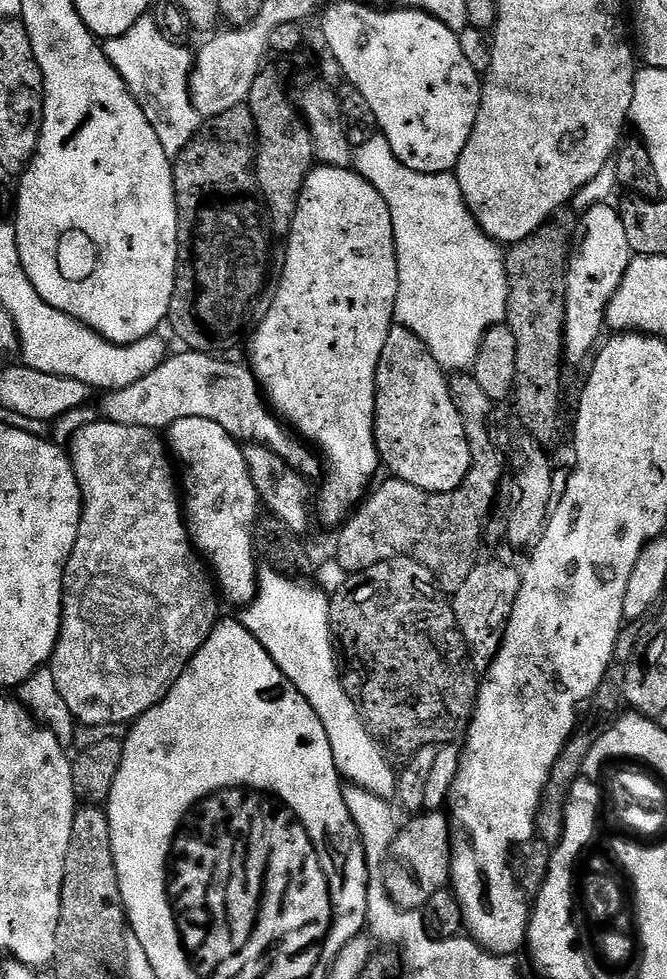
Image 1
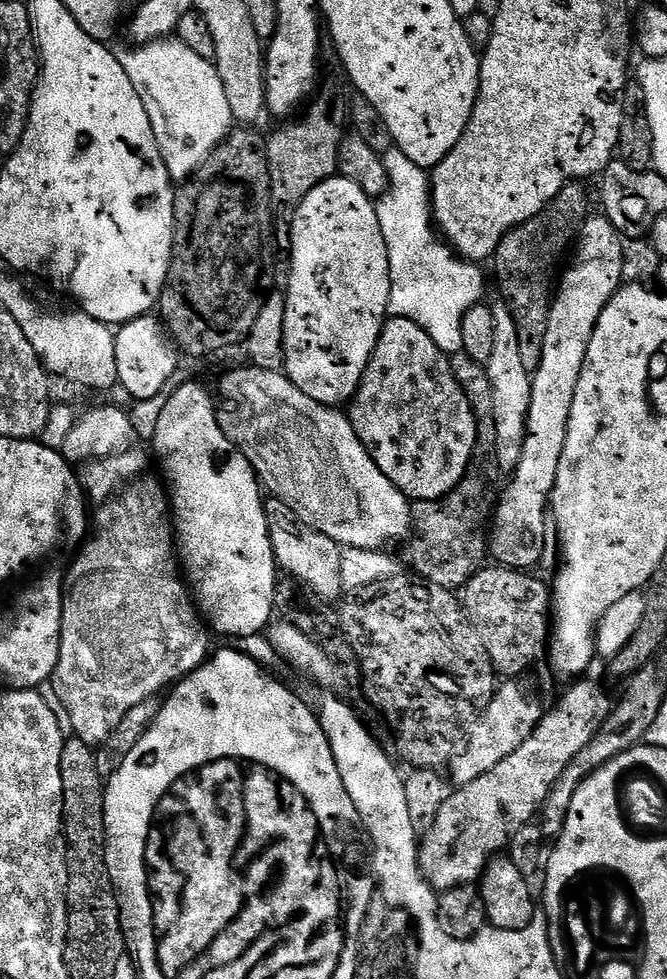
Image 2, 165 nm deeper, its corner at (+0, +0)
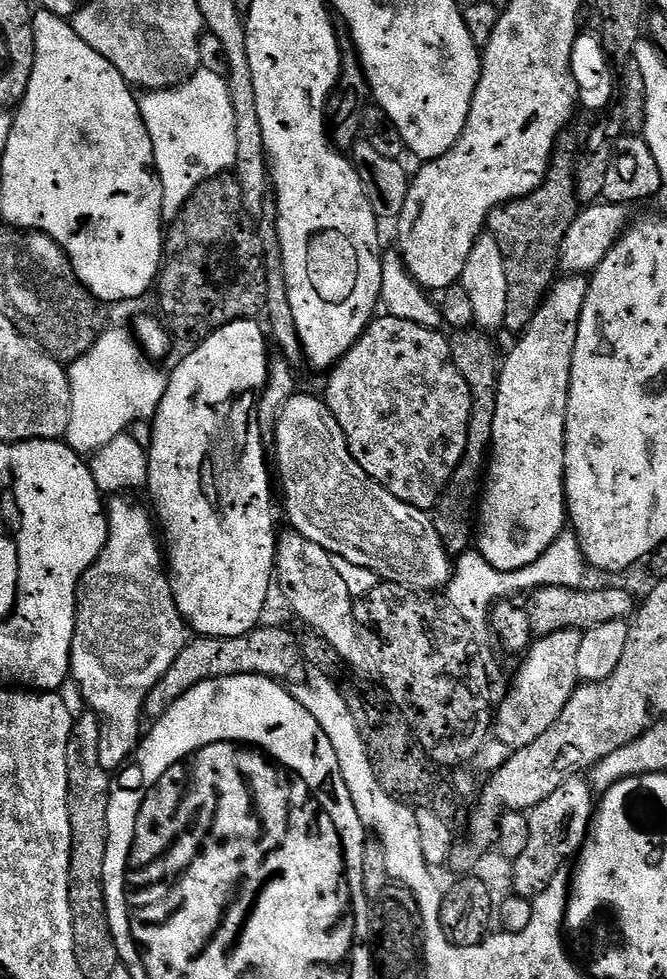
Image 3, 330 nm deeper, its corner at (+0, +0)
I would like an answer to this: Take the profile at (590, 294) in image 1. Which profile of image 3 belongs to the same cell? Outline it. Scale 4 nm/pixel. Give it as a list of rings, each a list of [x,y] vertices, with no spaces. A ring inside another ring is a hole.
[[[568,274],[563,278],[548,289],[534,322],[523,329],[521,336],[524,337],[502,360],[492,451],[486,464],[486,483],[478,501],[474,544],[494,570],[503,572],[538,562],[565,531],[569,519],[564,499],[566,406],[570,366],[589,277]]]

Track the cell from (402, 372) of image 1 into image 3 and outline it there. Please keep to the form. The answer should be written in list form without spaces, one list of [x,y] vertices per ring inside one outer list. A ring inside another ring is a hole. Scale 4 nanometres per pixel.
[[[377,315],[368,325],[367,330],[360,335],[356,345],[344,355],[343,360],[335,368],[327,373],[328,385],[325,386],[324,392],[322,391],[322,399],[334,414],[334,418],[338,418],[338,426],[342,426],[342,434],[346,434],[348,449],[358,462],[358,466],[362,466],[362,470],[366,470],[366,474],[370,474],[370,478],[374,478],[374,482],[378,482],[386,490],[390,490],[390,494],[394,494],[394,498],[398,498],[415,508],[425,510],[435,509],[436,505],[439,504],[440,496],[452,480],[454,470],[462,462],[466,450],[468,427],[470,426],[470,410],[472,409],[470,386],[466,386],[466,378],[462,378],[458,366],[454,366],[452,345],[449,337],[443,336],[442,333],[443,331],[427,328],[418,322],[410,322],[397,316]]]

